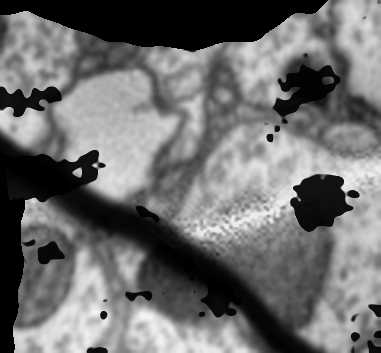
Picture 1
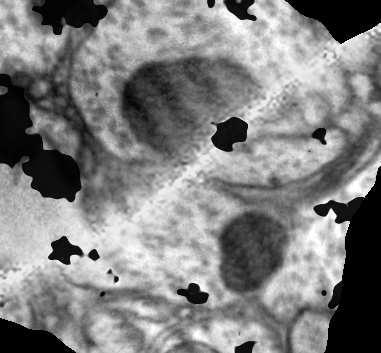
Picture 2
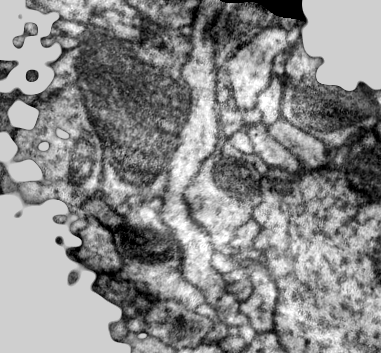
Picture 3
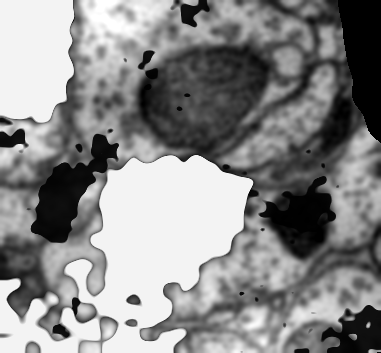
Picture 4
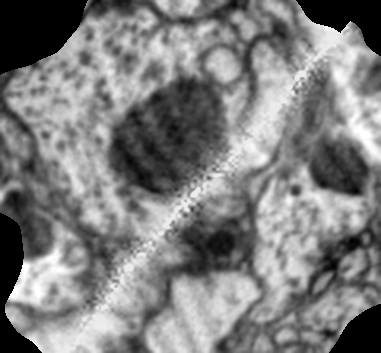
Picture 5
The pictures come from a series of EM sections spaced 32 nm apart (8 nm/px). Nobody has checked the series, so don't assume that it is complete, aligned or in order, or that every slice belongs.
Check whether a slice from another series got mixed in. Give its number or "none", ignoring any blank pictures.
3

